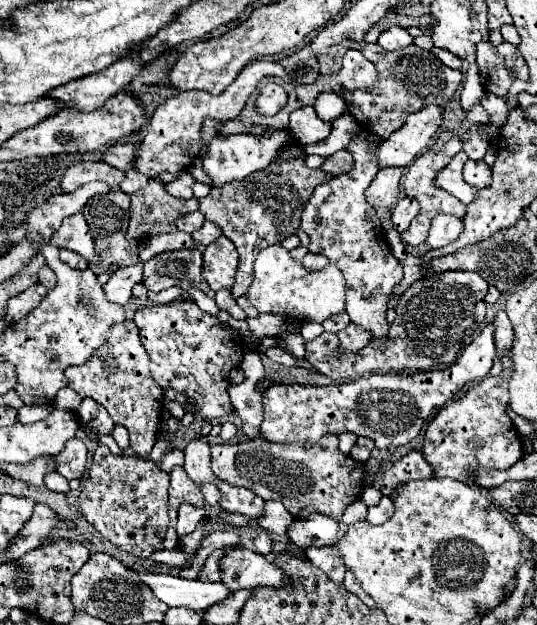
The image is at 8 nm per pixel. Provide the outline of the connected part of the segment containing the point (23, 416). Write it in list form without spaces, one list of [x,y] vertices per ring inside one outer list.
[[[22,406],[18,408],[18,420],[20,422],[38,422],[44,420],[50,414],[50,406]]]

